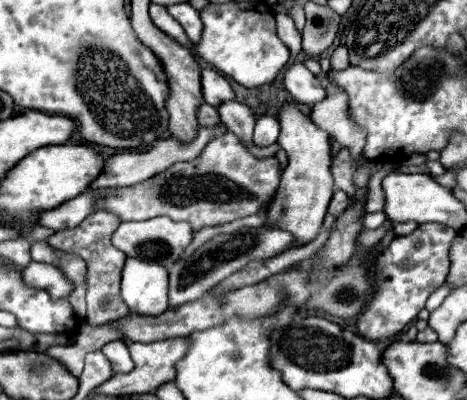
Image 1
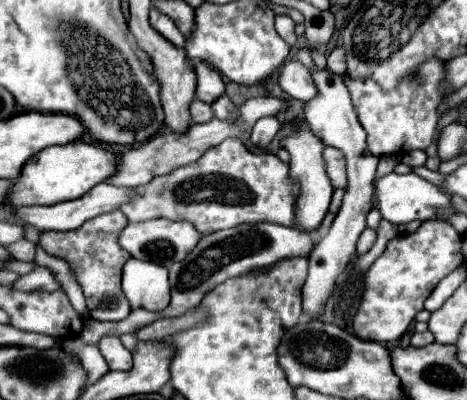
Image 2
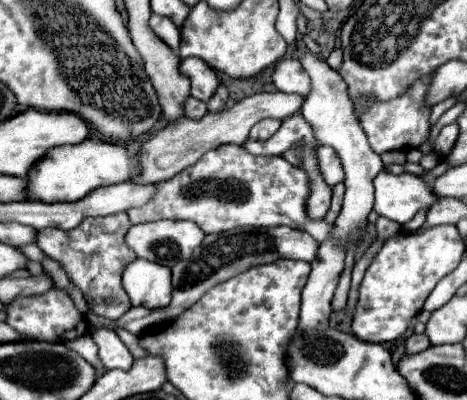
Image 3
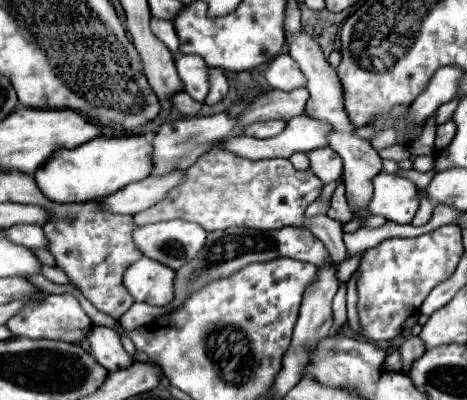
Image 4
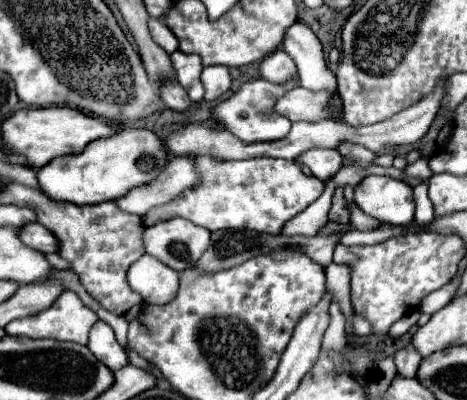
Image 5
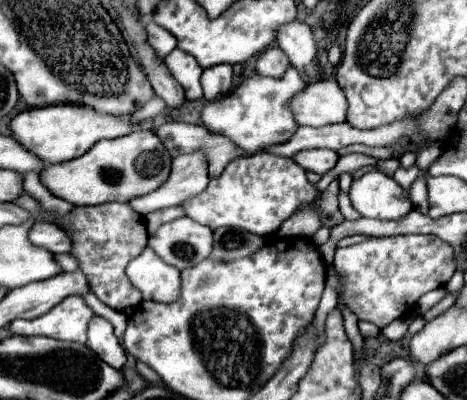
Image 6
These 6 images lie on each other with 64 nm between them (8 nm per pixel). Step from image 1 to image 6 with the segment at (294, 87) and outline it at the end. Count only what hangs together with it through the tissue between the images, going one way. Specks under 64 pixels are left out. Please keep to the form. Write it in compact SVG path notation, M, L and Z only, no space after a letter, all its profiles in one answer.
M270 46L264 52L260 52L260 56L256 60L256 72L262 76L278 78L286 72L288 64L290 64L288 56L284 56L284 52L280 52L278 46Z

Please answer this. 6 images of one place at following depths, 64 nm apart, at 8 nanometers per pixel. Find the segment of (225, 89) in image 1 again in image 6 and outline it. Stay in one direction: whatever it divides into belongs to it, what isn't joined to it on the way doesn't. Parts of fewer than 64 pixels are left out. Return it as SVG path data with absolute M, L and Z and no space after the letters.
M180 48L172 50L166 58L164 58L168 70L172 72L172 76L180 82L180 86L184 88L186 100L200 100L202 98L202 86L200 86L200 76L202 76L202 68L196 62L194 56L182 52Z

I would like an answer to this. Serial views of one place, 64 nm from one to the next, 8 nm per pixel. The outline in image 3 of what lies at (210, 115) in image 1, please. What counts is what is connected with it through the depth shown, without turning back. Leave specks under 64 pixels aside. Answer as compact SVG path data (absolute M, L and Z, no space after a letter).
M190 96L190 98L186 100L186 104L184 104L184 116L188 116L188 118L200 120L206 112L208 112L206 104L204 104L202 100L194 100L192 96Z

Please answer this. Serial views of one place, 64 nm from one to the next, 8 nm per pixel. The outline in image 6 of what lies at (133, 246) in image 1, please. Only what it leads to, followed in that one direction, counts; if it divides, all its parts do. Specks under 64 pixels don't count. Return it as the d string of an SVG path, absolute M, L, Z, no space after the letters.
M184 216L174 222L162 224L158 232L148 238L148 244L166 264L184 270L210 256L212 230Z

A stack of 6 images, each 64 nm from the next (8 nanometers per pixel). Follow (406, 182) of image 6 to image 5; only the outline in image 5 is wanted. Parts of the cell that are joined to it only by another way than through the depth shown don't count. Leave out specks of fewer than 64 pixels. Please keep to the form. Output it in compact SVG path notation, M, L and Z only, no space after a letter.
M424 158L416 160L414 164L408 164L408 166L404 168L404 172L406 172L408 176L420 178L420 180L426 180L426 178L432 176L432 172L430 172L430 168L428 168L428 160L424 160Z

